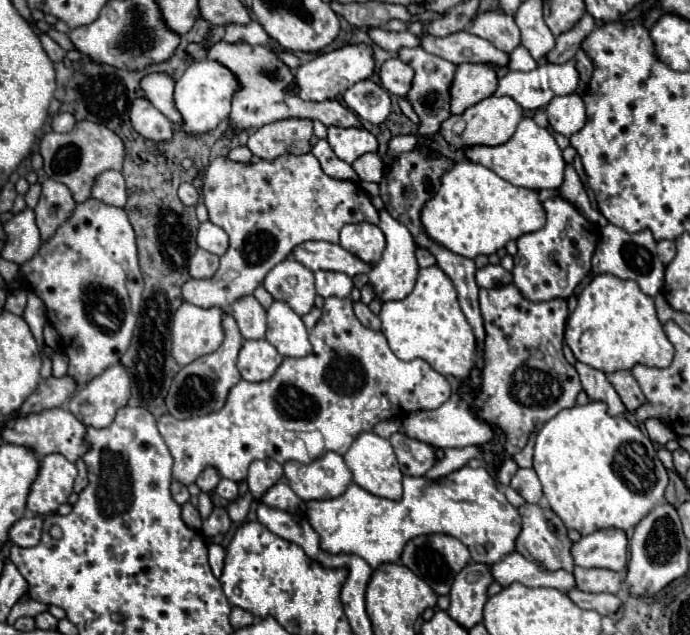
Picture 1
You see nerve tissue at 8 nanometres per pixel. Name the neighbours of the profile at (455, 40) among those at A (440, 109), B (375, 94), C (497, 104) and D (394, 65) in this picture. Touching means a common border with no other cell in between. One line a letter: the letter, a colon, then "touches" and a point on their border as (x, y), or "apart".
A: touches (438, 55)
B: apart
C: apart
D: apart

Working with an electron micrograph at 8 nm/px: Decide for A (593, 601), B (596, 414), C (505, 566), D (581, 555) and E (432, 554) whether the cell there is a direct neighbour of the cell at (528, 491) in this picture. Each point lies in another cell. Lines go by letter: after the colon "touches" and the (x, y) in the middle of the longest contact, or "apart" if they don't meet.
A: apart
B: touches (540, 482)
C: apart
D: apart
E: apart

